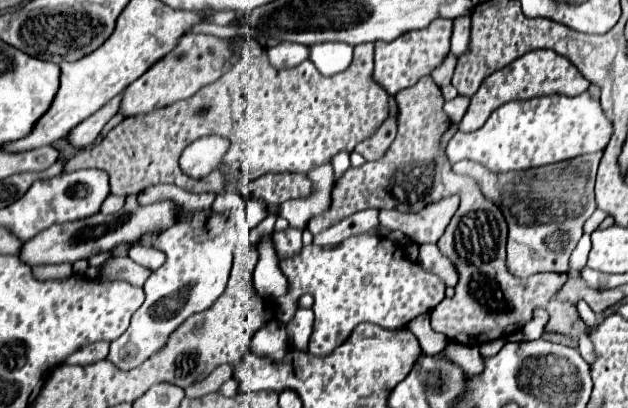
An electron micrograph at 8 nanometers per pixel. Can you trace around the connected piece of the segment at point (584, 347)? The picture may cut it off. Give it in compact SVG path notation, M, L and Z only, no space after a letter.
M580 335L578 340L578 350L580 351L582 358L588 364L591 364L595 360L593 344L588 336Z

